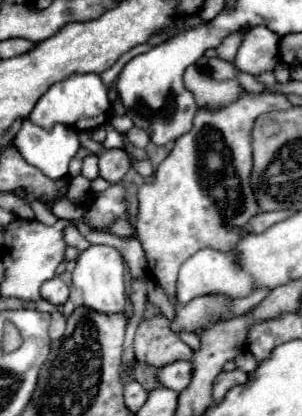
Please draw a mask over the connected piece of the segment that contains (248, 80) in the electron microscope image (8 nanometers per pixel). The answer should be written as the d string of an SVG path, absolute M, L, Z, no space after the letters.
M242 70L236 72L236 78L240 78L240 86L248 92L264 92L264 86L260 82L256 82L256 78L252 74L244 74Z

